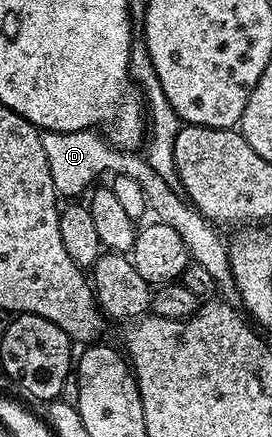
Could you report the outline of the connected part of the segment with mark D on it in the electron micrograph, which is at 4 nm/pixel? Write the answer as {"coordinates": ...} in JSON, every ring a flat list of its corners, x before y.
{"coordinates":[[76,130,73,133,63,133,61,131,44,131,41,134,41,143,43,144,44,155,47,156,48,168,51,171,52,186,55,188,58,197,65,200,73,200,75,196,82,196,95,184,93,183,101,174,111,172,110,174,119,176,129,176,131,180,136,180,139,183,143,191,143,196,146,197,147,212,156,220,163,224,168,224,171,228,174,228,175,232,178,232,182,237,183,242,187,244,189,250,190,259,203,266,211,278,215,280,218,295,222,298,222,301,228,303,229,306,240,307,241,297,239,296,238,286,235,284,234,273,231,272,230,256,228,243,217,234,218,230,208,219,204,218,201,213,196,210,186,199,183,199,174,190,174,187,170,186,168,182,161,177,158,172,155,172,151,166,149,166,147,159,140,153,121,150,115,146,106,137,101,137,95,130]]}

